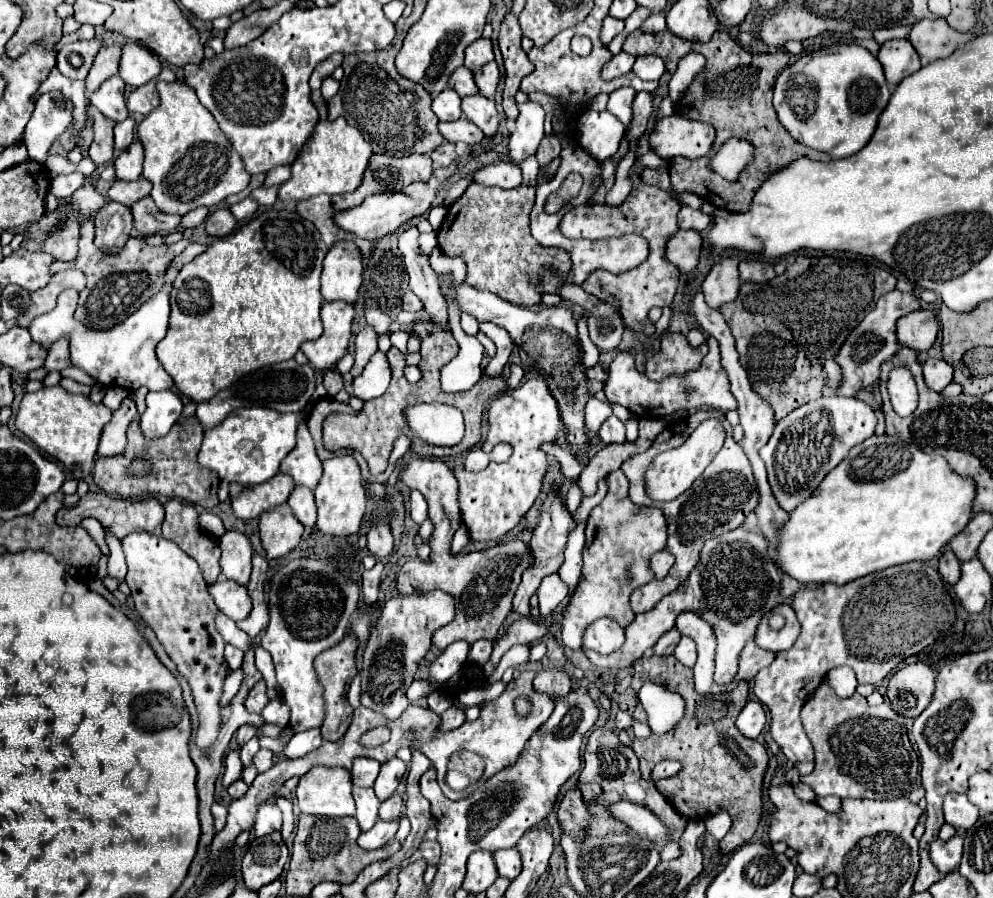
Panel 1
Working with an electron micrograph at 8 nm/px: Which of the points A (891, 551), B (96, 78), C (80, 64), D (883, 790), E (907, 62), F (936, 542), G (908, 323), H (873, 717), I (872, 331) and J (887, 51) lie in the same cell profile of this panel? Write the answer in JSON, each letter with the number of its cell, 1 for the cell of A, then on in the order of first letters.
{"A":1,"B":2,"C":3,"D":4,"E":5,"F":1,"G":6,"H":4,"I":7,"J":5}

